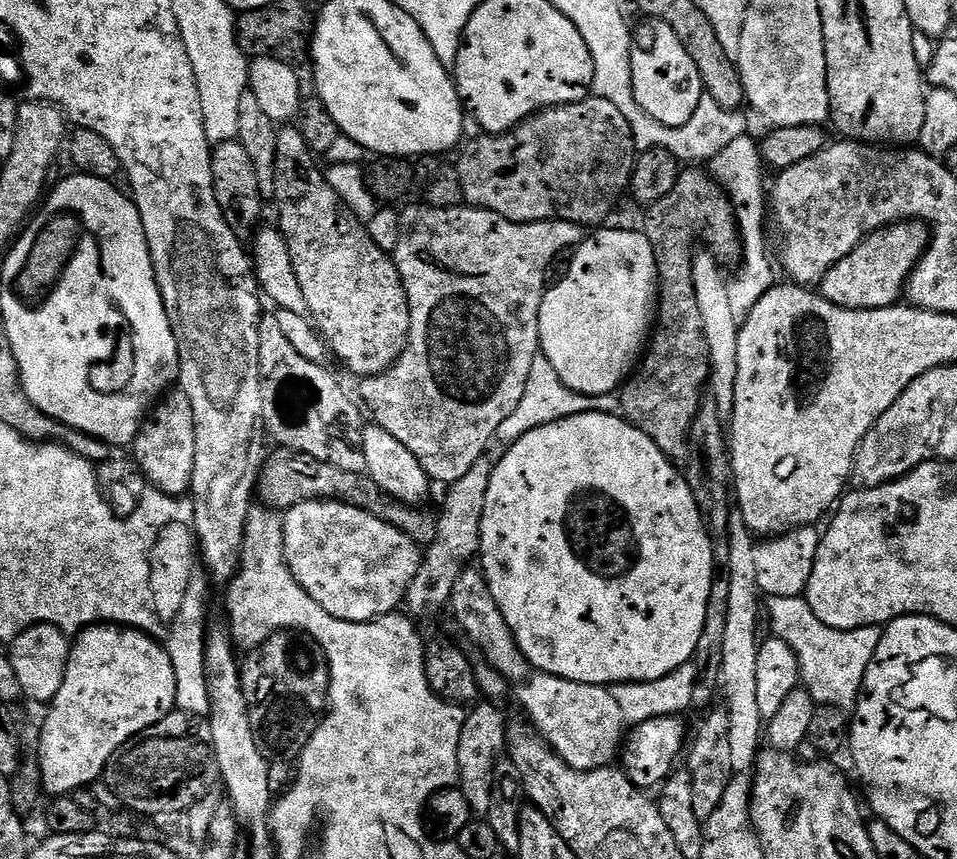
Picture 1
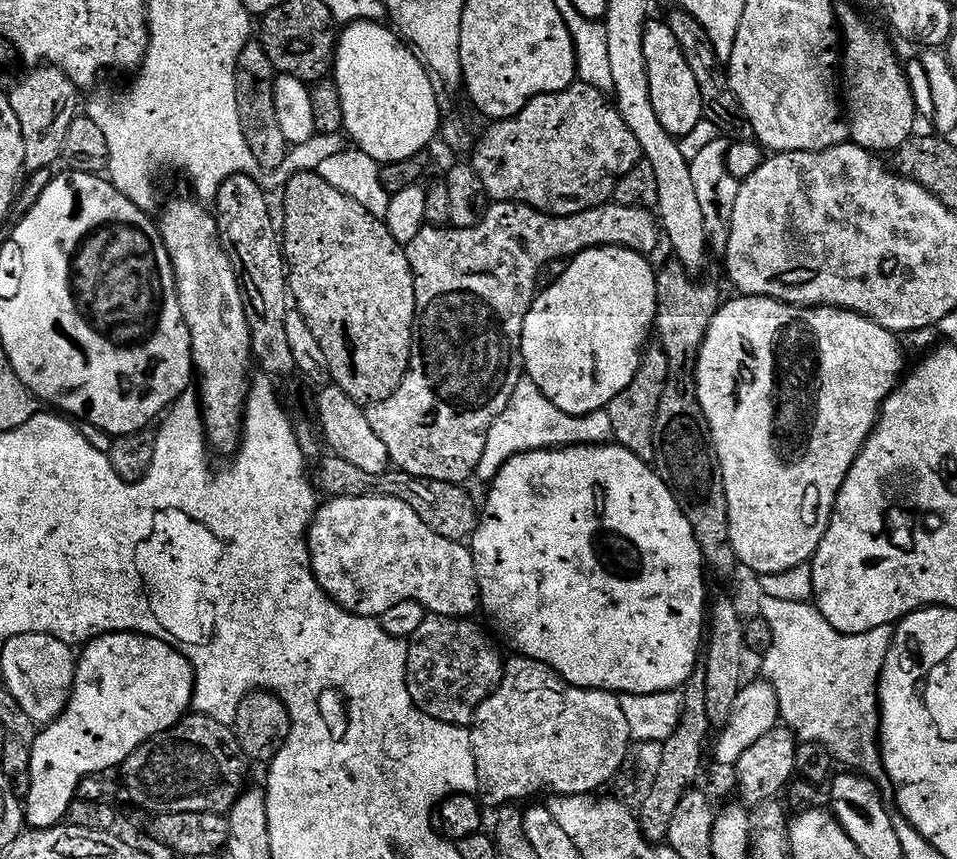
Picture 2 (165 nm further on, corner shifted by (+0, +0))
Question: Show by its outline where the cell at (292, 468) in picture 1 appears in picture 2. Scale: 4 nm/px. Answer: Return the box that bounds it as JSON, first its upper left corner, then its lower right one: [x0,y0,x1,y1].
[318,454,478,541]

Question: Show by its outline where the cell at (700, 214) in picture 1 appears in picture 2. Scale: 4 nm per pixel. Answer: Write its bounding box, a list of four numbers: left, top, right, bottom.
[607,346,668,462]

